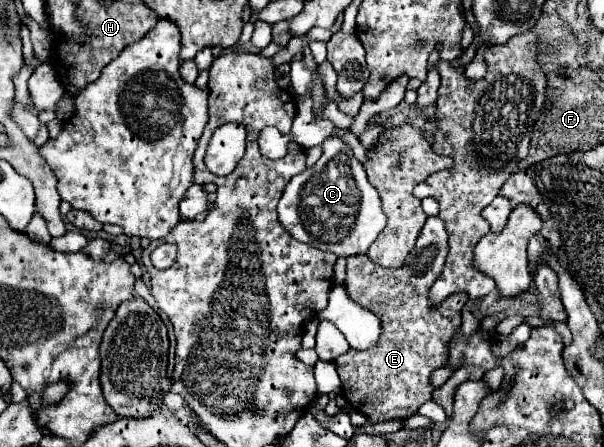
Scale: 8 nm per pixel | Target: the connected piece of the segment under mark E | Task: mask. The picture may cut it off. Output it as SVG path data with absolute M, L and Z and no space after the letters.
M428 218L404 268L380 268L366 254L348 256L344 288L348 296L382 320L382 334L368 350L348 350L334 360L342 380L342 394L350 408L364 414L372 424L408 418L436 390L430 374L448 364L448 344L462 324L464 294L450 296L440 308L428 308L428 290L440 276L448 254L448 234L440 218Z

